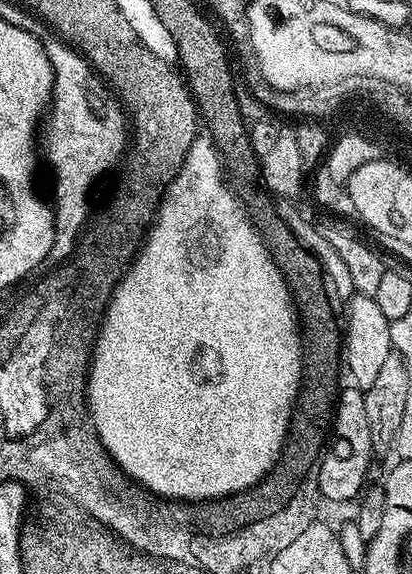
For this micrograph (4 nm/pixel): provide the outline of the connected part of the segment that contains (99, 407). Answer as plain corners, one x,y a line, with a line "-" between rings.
199,133
191,149
187,149
187,157
157,208
156,220
149,228
137,258
121,276
105,310
105,318
101,320
101,331
93,347
93,362
89,364
87,372
89,415
93,418
97,436
108,449
109,456
130,480
162,499
200,501
238,495
268,475
281,458
281,448
289,433
289,420
293,418
297,392
301,390
302,366
303,331
299,326
299,316
289,287
269,256
269,250
265,248
265,242
261,240
252,219
245,214
241,200
233,194
223,174
221,155
213,144
213,138
207,133

